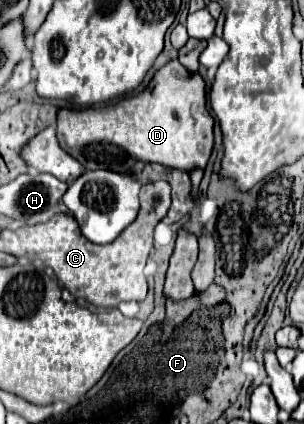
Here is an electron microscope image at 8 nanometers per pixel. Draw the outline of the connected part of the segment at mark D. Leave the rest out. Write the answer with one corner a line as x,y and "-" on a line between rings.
178,61
162,67
154,75
150,89
120,99
116,105
60,109
56,129
62,149
86,169
104,167
116,173
128,173
134,167
134,159
190,173
206,167
214,147
214,117
206,107
206,81

